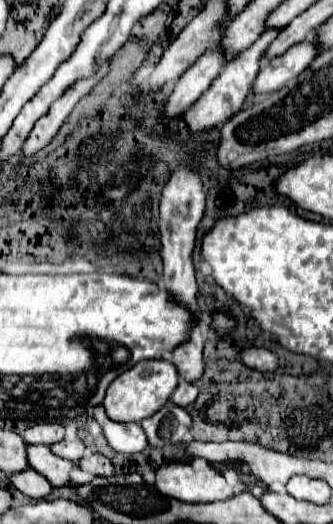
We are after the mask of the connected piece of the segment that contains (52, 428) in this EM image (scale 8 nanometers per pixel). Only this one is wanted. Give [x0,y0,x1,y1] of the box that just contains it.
[24,422,64,446]

